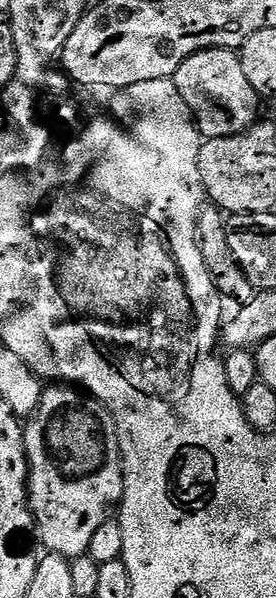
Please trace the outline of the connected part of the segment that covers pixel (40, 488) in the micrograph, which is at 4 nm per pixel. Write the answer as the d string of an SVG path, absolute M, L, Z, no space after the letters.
M57 383L42 392L39 407L34 411L33 416L24 422L23 428L25 431L25 454L29 460L29 508L33 510L33 517L37 520L36 536L39 538L40 544L42 546L45 544L44 548L50 553L59 553L70 559L86 556L95 531L97 528L103 527L103 523L114 516L115 510L120 506L125 494L125 472L121 462L119 439L117 438L117 428L113 422L113 417L102 401L96 401L94 397L86 395L76 387Z

